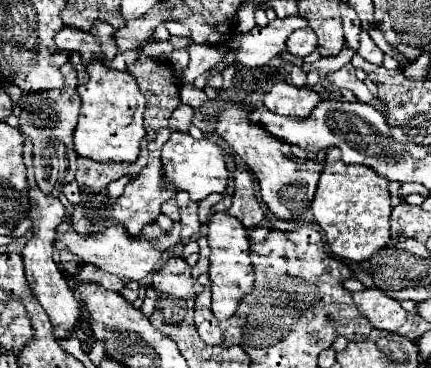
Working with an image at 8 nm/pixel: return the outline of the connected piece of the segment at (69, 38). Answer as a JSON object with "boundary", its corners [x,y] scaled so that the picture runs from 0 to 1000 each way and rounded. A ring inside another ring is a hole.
{"boundary":[[[146,76],[128,98],[128,120],[146,141],[183,141],[202,114],[225,114],[225,103],[216,103],[211,87],[193,87],[193,82],[174,82],[174,76]]]}

